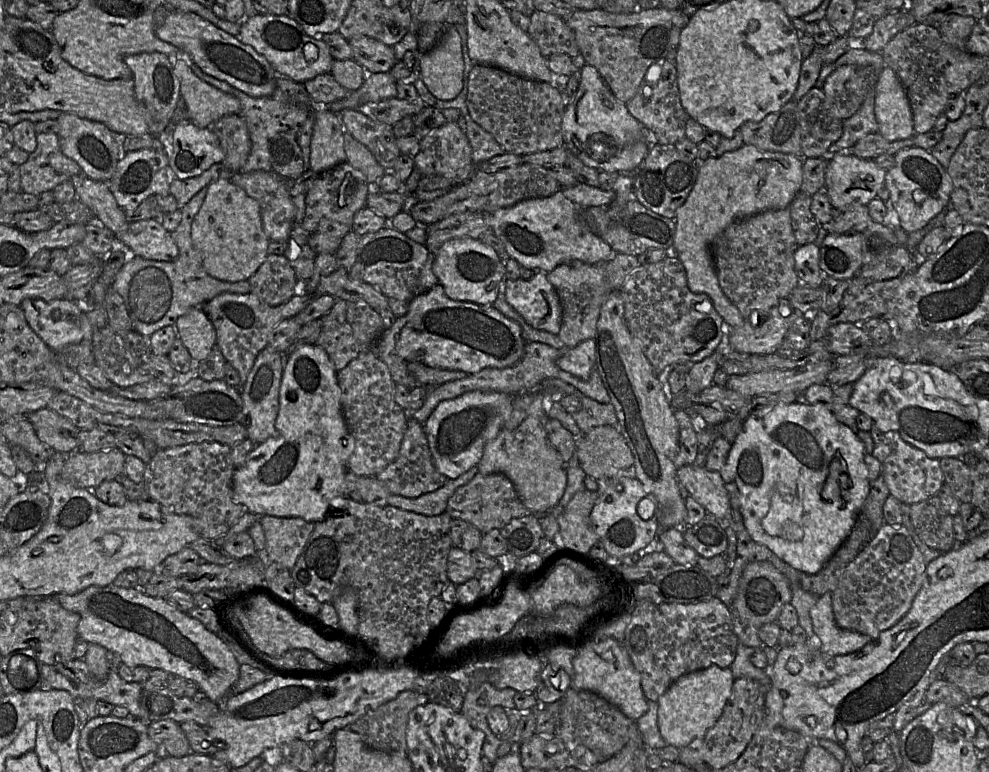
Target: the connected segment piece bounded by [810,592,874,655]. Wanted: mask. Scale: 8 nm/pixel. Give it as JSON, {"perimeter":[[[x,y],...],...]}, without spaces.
{"perimeter":[[[832,592],[819,597],[811,609],[814,632],[821,641],[820,650],[829,655],[846,655],[862,649],[874,640],[867,634],[841,628],[835,620]]]}

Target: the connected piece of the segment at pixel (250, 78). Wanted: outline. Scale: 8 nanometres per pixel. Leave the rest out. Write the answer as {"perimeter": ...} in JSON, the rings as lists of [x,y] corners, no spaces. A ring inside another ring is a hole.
{"perimeter":[[[171,10],[158,24],[155,32],[158,38],[175,46],[182,56],[196,64],[203,72],[249,96],[271,96],[276,89],[278,77],[285,77],[279,76],[270,62],[251,46],[243,44],[237,37],[227,34],[195,14]]]}

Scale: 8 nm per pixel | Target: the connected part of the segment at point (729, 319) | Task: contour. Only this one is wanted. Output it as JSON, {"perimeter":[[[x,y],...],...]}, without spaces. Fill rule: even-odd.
{"perimeter":[[[744,144],[735,151],[701,161],[696,183],[685,202],[676,211],[676,231],[671,253],[675,254],[685,267],[688,287],[694,293],[706,294],[723,321],[732,328],[741,327],[746,320],[720,287],[710,254],[710,245],[729,225],[739,219],[766,210],[789,207],[800,192],[803,163],[804,158],[799,155],[761,150],[754,145]]]}

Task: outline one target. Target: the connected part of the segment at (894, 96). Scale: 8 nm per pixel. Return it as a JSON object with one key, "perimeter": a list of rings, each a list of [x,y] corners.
{"perimeter":[[[885,67],[876,83],[875,116],[879,133],[888,141],[913,138],[913,116],[906,91],[896,73]]]}

